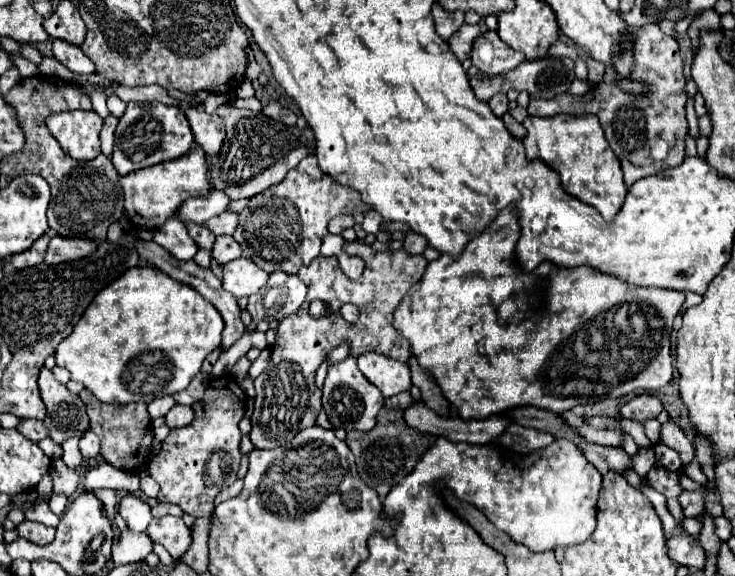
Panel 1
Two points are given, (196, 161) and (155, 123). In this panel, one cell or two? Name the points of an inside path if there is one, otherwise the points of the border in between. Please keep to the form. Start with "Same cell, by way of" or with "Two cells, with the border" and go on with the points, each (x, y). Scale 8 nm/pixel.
Two cells, with the border (121, 177), (125, 177), (134, 171), (151, 167), (152, 165), (177, 160), (191, 152), (192, 145), (195, 144)

